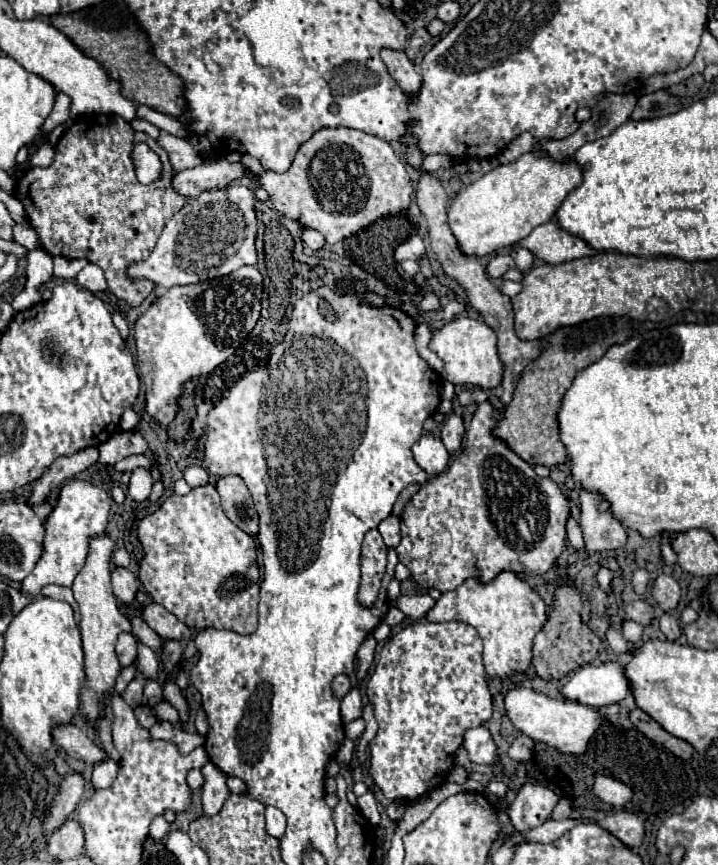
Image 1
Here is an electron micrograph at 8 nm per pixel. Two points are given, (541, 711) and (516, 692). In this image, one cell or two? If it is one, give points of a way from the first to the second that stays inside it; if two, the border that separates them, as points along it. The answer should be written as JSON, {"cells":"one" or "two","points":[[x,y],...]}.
{"cells":"one","points":[[527,704]]}

